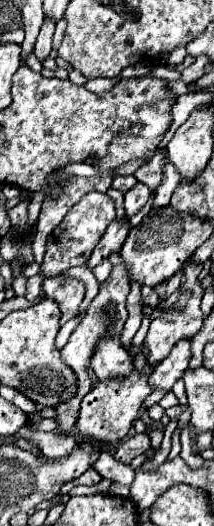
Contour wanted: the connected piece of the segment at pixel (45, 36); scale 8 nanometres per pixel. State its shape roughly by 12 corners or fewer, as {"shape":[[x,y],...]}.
{"shape":[[44,20],[34,54],[40,62],[50,56],[54,22]]}

